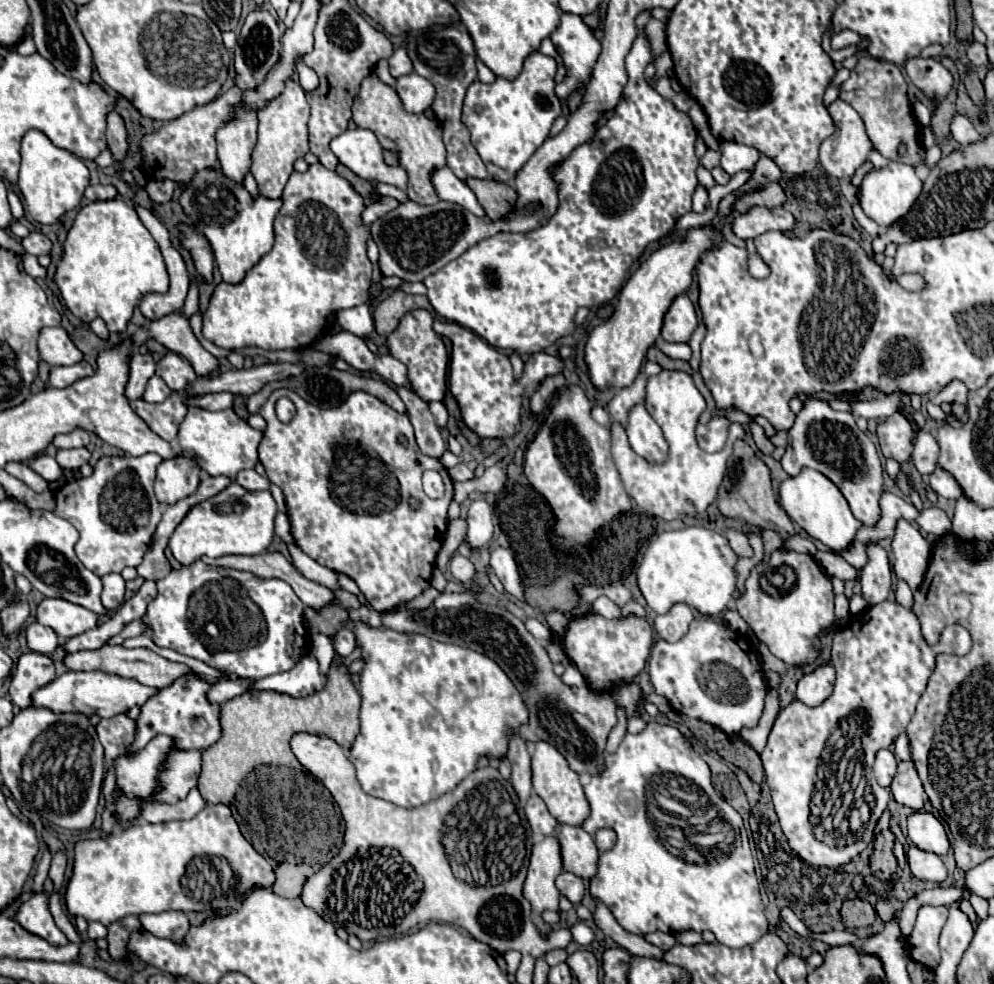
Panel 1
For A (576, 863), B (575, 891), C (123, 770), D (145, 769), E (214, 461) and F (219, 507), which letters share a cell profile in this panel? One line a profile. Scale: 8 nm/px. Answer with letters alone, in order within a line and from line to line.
A
B
C D
E
F

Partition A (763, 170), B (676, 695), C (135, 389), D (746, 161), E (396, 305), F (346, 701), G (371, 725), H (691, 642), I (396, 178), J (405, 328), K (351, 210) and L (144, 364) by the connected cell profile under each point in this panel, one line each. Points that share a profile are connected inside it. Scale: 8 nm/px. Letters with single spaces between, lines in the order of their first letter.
A
B H
C L
D
E
F
G
I
J
K

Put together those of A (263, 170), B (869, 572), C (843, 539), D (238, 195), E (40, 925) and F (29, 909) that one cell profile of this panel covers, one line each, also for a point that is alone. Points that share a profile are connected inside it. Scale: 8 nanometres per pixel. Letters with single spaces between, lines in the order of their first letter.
A
B
C
D
E F

